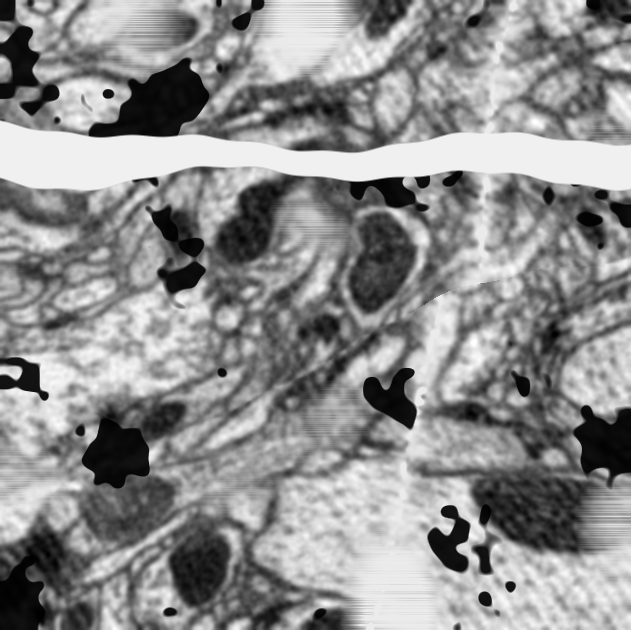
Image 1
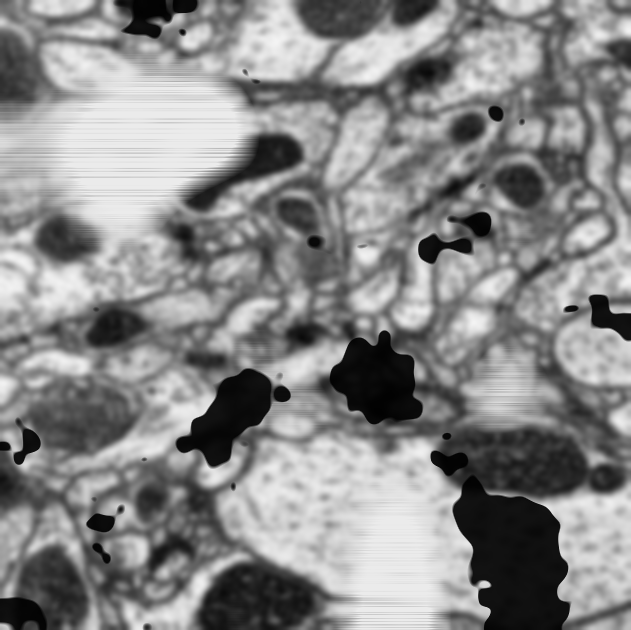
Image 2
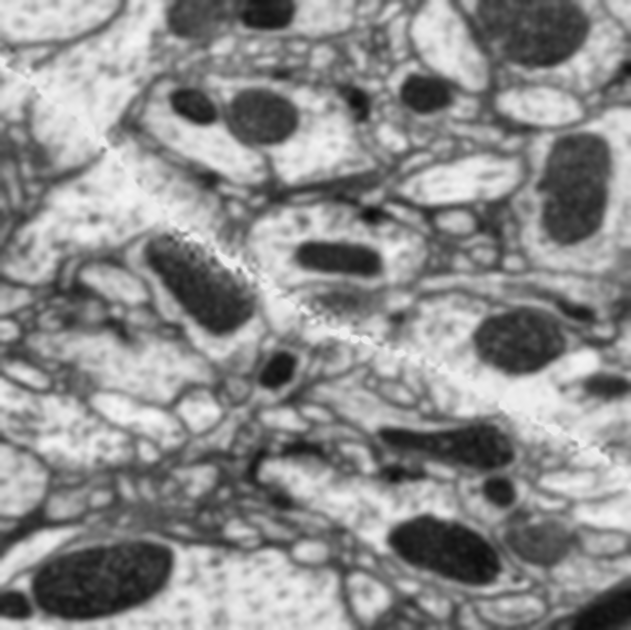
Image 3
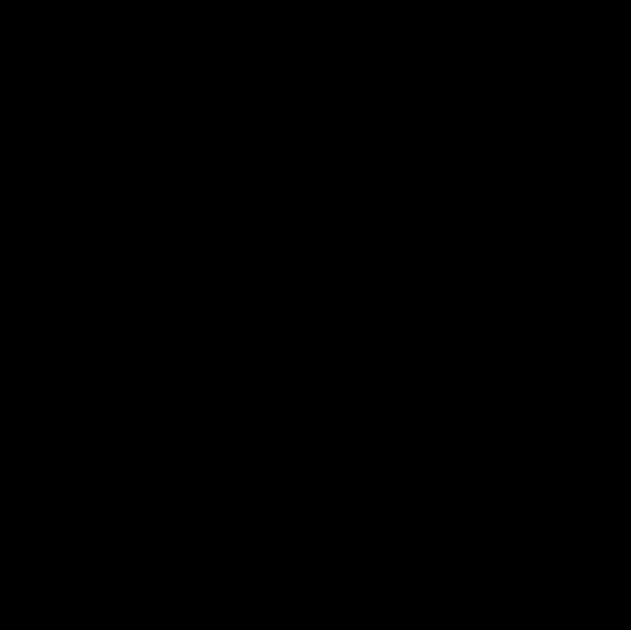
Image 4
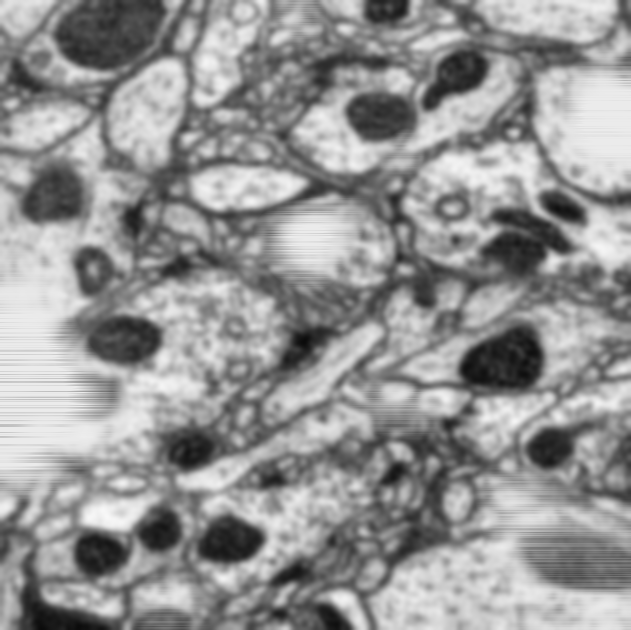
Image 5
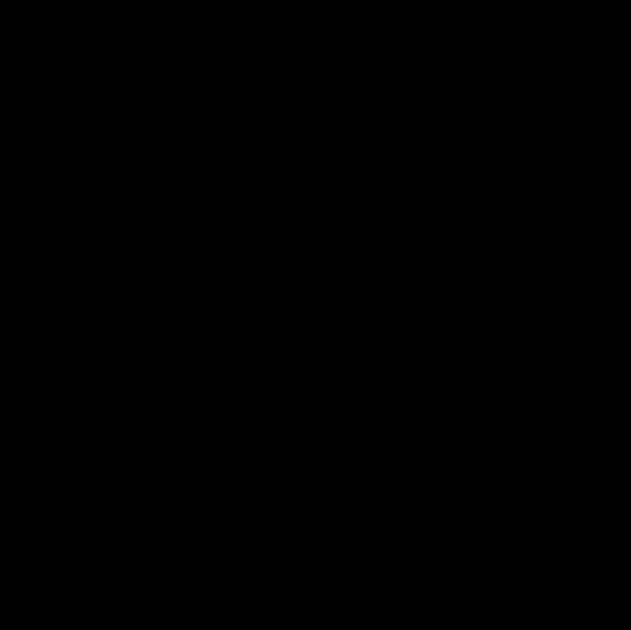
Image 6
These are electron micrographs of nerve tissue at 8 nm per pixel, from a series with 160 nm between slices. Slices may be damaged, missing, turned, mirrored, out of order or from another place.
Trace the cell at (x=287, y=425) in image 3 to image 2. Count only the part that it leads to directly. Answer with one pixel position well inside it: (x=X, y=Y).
(x=374, y=297)

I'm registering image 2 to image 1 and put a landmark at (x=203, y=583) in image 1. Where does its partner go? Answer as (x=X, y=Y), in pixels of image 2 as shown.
(x=152, y=518)

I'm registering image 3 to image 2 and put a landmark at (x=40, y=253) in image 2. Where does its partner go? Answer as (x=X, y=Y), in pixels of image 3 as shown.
(x=547, y=356)

